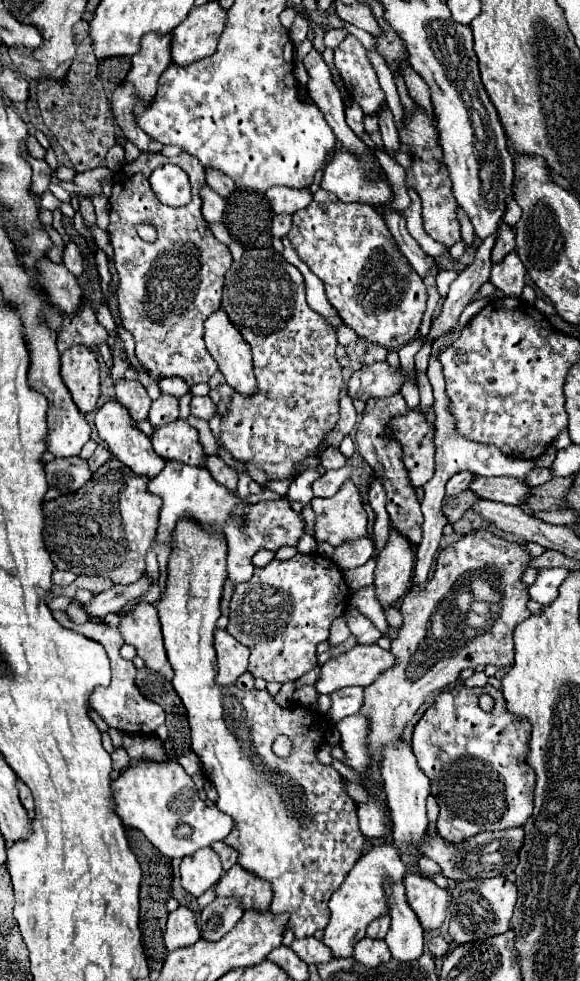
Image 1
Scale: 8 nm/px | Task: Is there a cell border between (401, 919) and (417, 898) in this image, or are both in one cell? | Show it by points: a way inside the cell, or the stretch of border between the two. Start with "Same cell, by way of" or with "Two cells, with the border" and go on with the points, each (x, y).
Two cells, with the border (403, 883), (408, 904), (418, 917), (427, 935)

